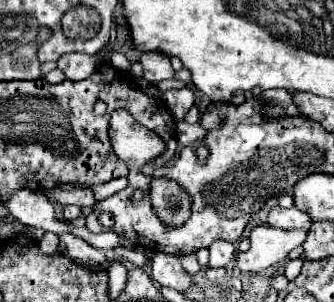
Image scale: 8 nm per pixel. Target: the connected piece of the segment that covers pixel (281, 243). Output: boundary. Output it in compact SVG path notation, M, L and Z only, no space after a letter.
M259 225L251 231L251 247L245 253L237 253L237 267L245 273L251 271L263 271L267 267L277 265L283 261L291 249L301 245L307 237L307 231L295 229L295 231L285 231L285 229L275 229L267 225Z

